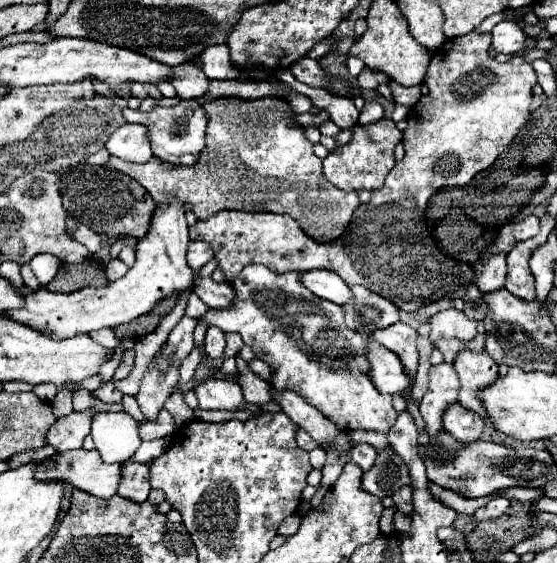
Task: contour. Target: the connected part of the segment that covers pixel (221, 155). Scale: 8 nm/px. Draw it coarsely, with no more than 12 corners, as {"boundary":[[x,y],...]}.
{"boundary":[[219,98],[197,166],[111,158],[155,202],[289,214],[343,236],[359,194],[337,190],[293,110]]}

